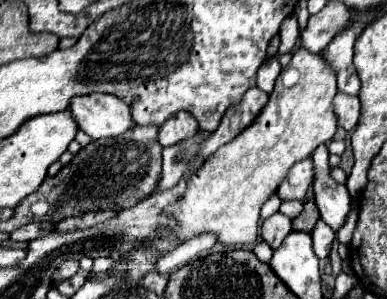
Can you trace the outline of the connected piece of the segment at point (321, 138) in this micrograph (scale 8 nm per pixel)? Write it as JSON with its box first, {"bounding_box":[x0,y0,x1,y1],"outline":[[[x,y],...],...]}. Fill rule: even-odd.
{"bounding_box":[108,47,336,281],"outline":[[[298,47],[290,65],[282,69],[276,79],[276,87],[256,121],[252,121],[246,131],[240,131],[232,143],[220,147],[216,155],[210,155],[208,163],[188,177],[186,193],[172,207],[164,209],[164,215],[172,217],[176,225],[170,229],[166,227],[164,233],[158,233],[152,239],[144,239],[144,243],[136,243],[136,247],[124,255],[110,255],[110,259],[116,259],[116,267],[108,269],[110,277],[116,281],[140,281],[148,273],[154,273],[156,261],[162,255],[156,247],[152,247],[152,243],[162,239],[166,233],[176,235],[178,243],[212,233],[222,245],[240,245],[246,249],[254,247],[260,207],[264,201],[278,189],[294,163],[310,157],[318,145],[334,137],[336,115],[332,111],[332,99],[336,93],[336,75],[330,71],[322,55]],[[294,75],[298,75],[296,81],[292,81]]]}

